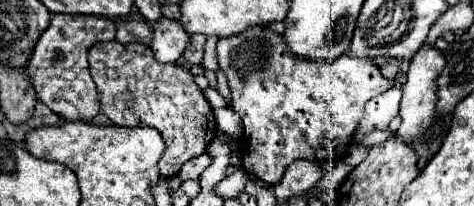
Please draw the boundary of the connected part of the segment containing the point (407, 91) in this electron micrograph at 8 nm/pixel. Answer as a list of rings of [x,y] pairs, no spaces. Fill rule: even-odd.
[[[423,44],[421,50],[415,54],[415,58],[409,64],[407,70],[407,84],[401,86],[403,88],[403,100],[401,100],[401,126],[397,130],[397,140],[409,142],[415,136],[421,136],[427,126],[433,120],[435,114],[435,104],[437,104],[437,74],[441,74],[441,70],[445,68],[445,54],[431,46],[431,44]]]

